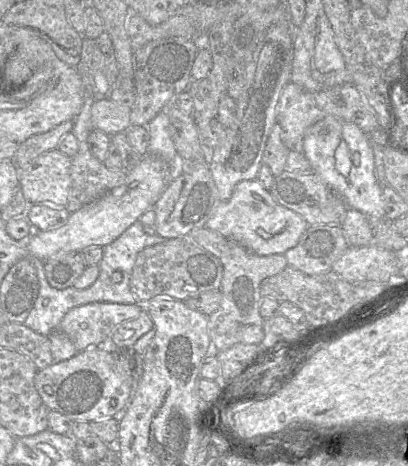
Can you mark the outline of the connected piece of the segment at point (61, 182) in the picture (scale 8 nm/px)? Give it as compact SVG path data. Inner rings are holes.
M58 149L41 154L19 169L19 183L27 201L51 201L66 206L71 187L71 158Z

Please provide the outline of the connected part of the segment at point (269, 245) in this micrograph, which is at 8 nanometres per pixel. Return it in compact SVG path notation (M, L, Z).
M257 180L239 182L227 201L211 210L205 227L241 244L261 256L284 254L295 247L309 224L298 213L278 203L269 190Z

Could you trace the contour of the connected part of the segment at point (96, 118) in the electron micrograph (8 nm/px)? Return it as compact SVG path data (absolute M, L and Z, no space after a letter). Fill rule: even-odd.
M110 98L95 101L92 106L92 124L107 135L126 132L131 126L131 108L119 105Z

